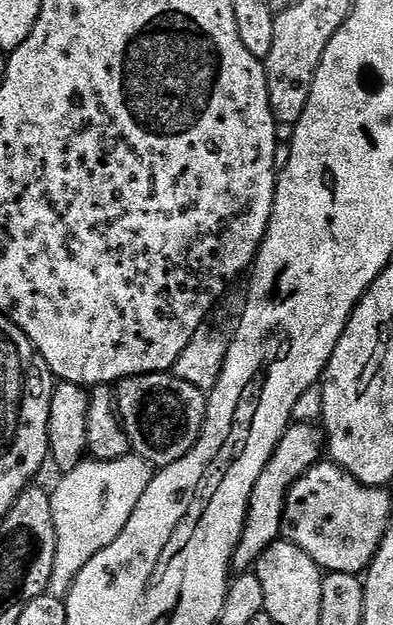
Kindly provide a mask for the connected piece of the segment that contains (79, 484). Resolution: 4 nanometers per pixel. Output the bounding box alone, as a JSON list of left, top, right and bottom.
[47,453,154,600]

